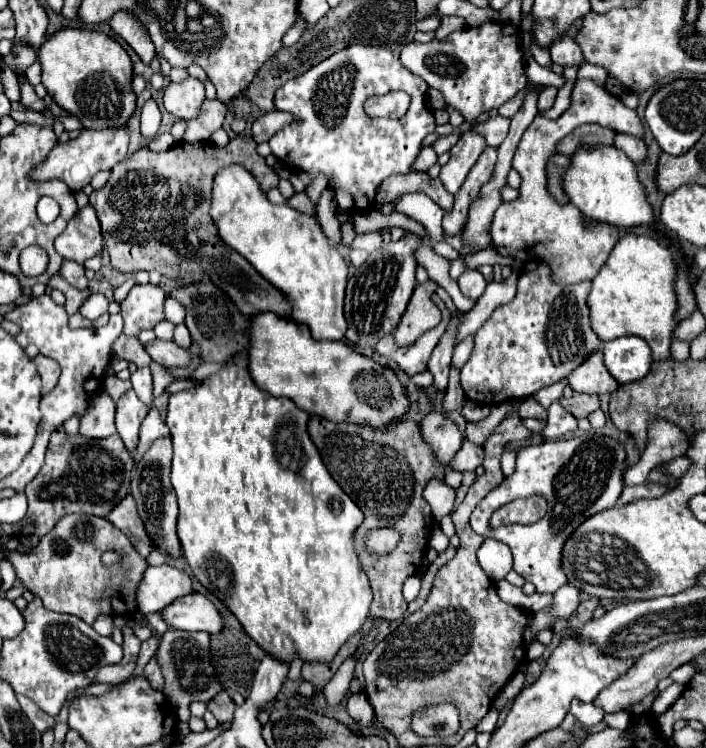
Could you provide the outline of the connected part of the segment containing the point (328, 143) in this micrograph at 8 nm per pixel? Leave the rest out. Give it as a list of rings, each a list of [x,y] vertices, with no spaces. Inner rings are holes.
[[[352,45],[344,51],[334,53],[332,57],[324,59],[304,75],[290,79],[276,91],[276,107],[280,111],[288,111],[296,117],[296,121],[284,129],[280,129],[270,139],[272,155],[284,163],[288,169],[302,171],[310,175],[310,179],[316,179],[318,175],[324,175],[328,181],[328,189],[334,191],[336,203],[340,209],[348,211],[364,211],[372,209],[376,191],[380,183],[390,175],[408,175],[414,171],[414,161],[422,151],[422,141],[428,133],[436,129],[436,121],[432,115],[432,109],[426,101],[428,85],[424,79],[412,75],[400,59],[390,51],[382,47],[370,47],[370,45]],[[388,91],[404,91],[410,95],[410,107],[408,113],[400,119],[372,119],[364,113],[362,103],[370,95],[384,95]]]

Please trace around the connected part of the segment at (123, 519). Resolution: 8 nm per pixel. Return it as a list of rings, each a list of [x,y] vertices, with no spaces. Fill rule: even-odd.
[[[128,495],[124,499],[124,503],[120,503],[120,507],[116,507],[116,511],[112,511],[108,517],[106,517],[112,525],[116,525],[120,531],[124,531],[124,535],[128,535],[130,543],[134,545],[134,549],[146,557],[154,547],[150,545],[150,539],[148,535],[144,533],[144,527],[142,527],[142,521],[140,521],[140,515],[136,511],[136,503],[134,499]]]

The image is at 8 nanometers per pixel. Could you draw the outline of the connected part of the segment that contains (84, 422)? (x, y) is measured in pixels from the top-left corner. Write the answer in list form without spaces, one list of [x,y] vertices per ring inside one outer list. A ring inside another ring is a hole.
[[[100,389],[92,397],[92,407],[88,407],[88,411],[80,419],[80,435],[102,439],[116,433],[114,411],[116,411],[116,401],[106,393],[106,389]]]

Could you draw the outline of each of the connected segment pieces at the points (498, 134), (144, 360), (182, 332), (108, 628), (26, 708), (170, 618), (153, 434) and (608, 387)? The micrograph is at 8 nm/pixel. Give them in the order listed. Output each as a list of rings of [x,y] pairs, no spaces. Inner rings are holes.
[[[496,115],[496,117],[488,117],[482,123],[476,123],[472,127],[472,131],[476,131],[478,135],[484,135],[488,145],[498,147],[504,141],[506,133],[508,133],[508,125],[510,125],[510,119],[504,119],[500,115]]]
[[[120,335],[120,339],[116,339],[116,345],[112,347],[112,353],[118,359],[132,361],[136,367],[148,367],[152,363],[152,357],[146,353],[144,345],[138,339],[130,339],[126,335]]]
[[[184,323],[176,325],[176,331],[174,331],[174,343],[176,343],[176,345],[182,345],[182,347],[186,347],[186,349],[190,351],[192,339],[190,339],[190,333],[188,333],[188,329],[186,329]]]
[[[100,615],[93,624],[94,630],[105,637],[111,637],[114,627],[111,615]]]
[[[18,695],[18,701],[20,701],[20,707],[22,711],[28,715],[28,719],[32,721],[32,725],[38,729],[38,731],[44,731],[52,725],[54,717],[50,717],[48,713],[44,713],[36,703],[32,703],[30,699],[26,699],[24,695]]]
[[[190,593],[166,607],[164,613],[160,613],[166,625],[172,629],[182,631],[206,631],[206,633],[218,633],[224,627],[224,621],[216,607],[200,593]]]
[[[152,407],[146,415],[146,419],[142,421],[142,429],[140,429],[140,445],[138,449],[132,453],[134,461],[140,461],[142,455],[148,451],[148,447],[160,439],[160,437],[168,437],[168,425],[162,421],[160,413],[156,407]]]
[[[594,351],[572,375],[568,375],[568,385],[576,393],[612,393],[618,389],[618,381],[608,373],[602,363],[602,351]]]

